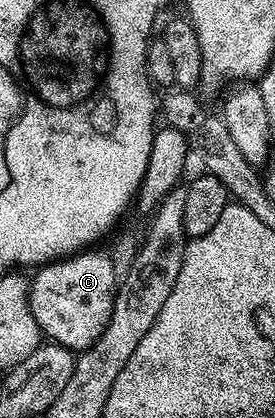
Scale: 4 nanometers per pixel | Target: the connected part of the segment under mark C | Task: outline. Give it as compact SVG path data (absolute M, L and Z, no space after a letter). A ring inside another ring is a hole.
M91 247L86 251L72 253L70 257L61 257L58 261L48 261L36 272L39 274L35 278L30 278L27 290L29 307L33 311L33 319L37 319L37 327L48 342L72 351L82 351L97 343L97 339L105 331L113 315L117 278L110 256L106 252L98 253L97 250L98 248Z

